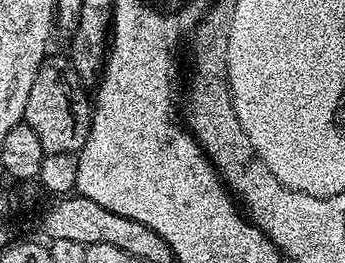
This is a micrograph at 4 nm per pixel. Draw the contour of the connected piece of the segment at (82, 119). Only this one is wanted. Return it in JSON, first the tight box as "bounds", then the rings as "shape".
{"bounds":[23,55,93,154],"shape":[[[49,55],[40,63],[38,74],[34,74],[34,87],[30,98],[26,98],[23,123],[38,134],[45,154],[79,153],[92,129],[93,101],[84,93],[85,81],[81,80],[67,55]]]}

